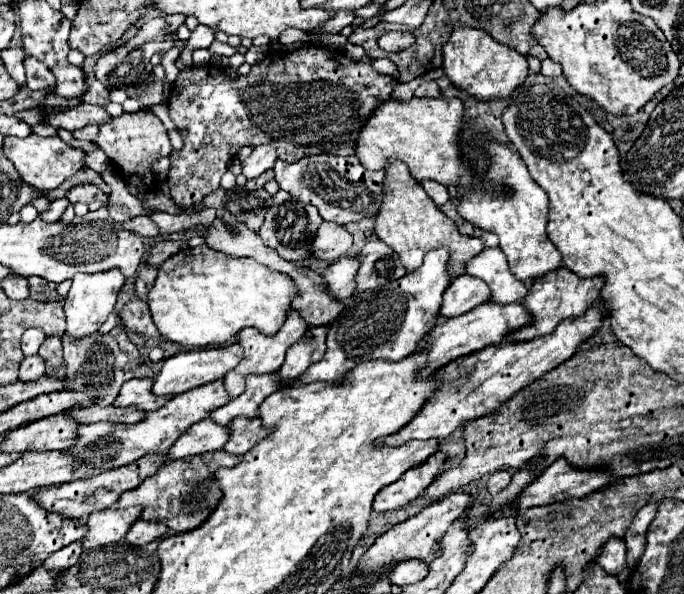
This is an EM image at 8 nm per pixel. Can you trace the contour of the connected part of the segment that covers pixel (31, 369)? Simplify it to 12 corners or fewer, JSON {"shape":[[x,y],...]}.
{"shape":[[28,356],[20,364],[20,380],[34,382],[46,372],[40,356]]}

